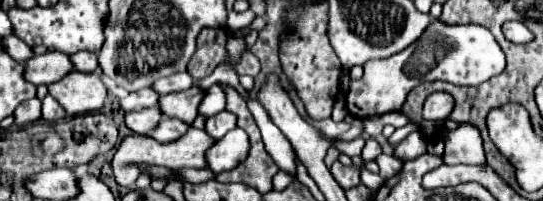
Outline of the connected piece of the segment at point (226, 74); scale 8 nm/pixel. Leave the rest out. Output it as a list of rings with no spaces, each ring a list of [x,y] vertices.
[[[219,65],[219,67],[217,67],[209,77],[205,77],[205,79],[195,79],[195,87],[199,87],[199,89],[209,89],[209,87],[215,85],[215,83],[227,83],[227,85],[235,87],[243,99],[247,100],[248,98],[248,92],[239,85],[237,73],[235,73],[231,67],[227,67],[227,65]]]

